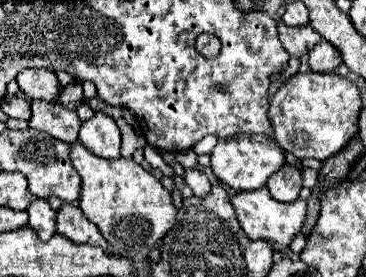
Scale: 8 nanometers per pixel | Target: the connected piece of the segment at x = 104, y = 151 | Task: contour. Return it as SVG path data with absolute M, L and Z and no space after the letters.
M96 112L90 120L82 122L78 142L100 158L120 156L120 130L116 122L104 112Z

